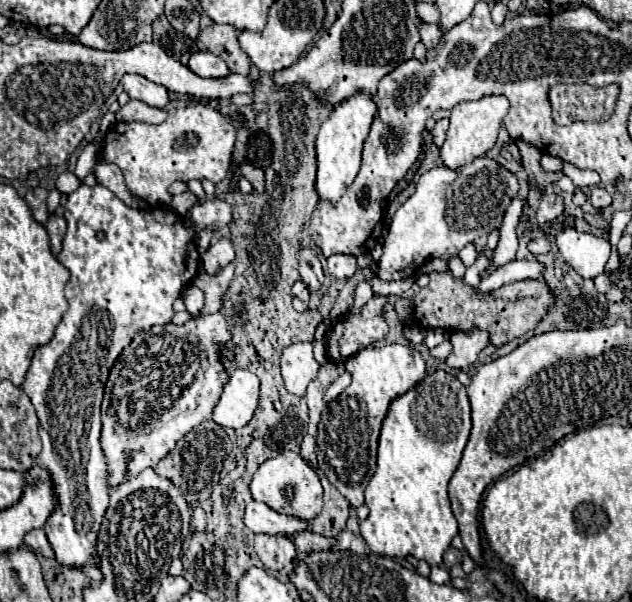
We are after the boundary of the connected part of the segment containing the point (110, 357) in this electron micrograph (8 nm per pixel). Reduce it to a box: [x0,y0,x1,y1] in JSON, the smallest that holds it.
[22,184,232,568]

